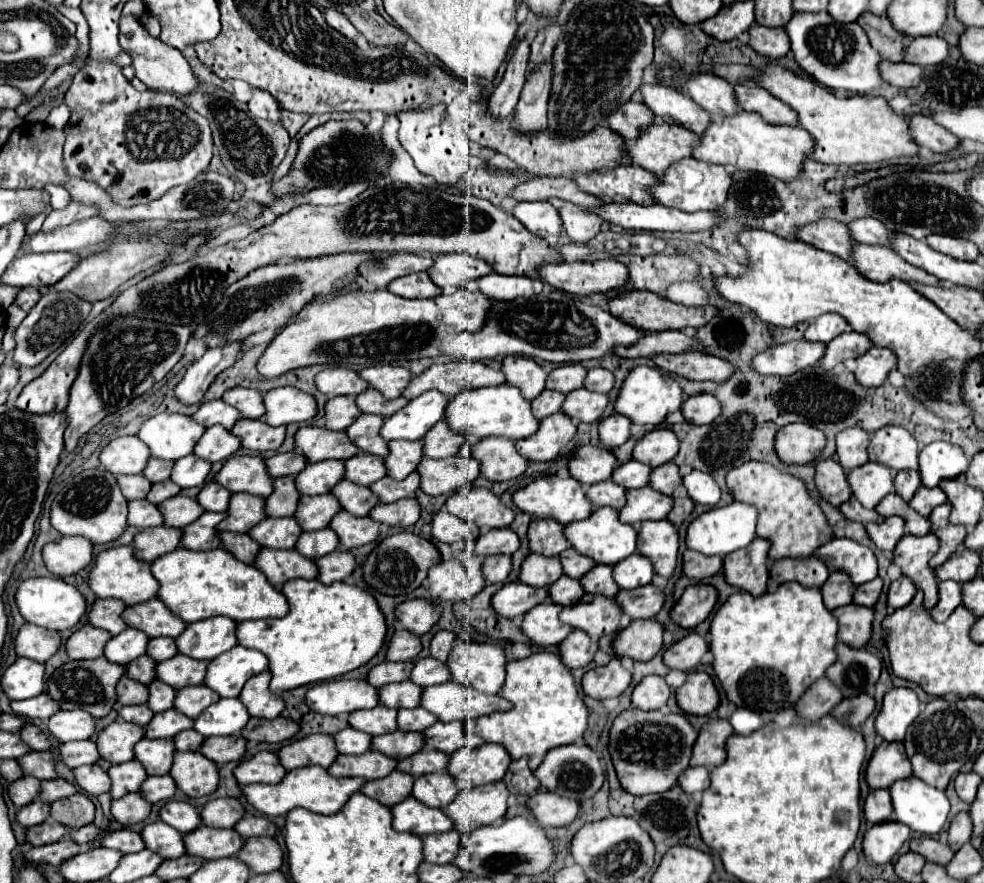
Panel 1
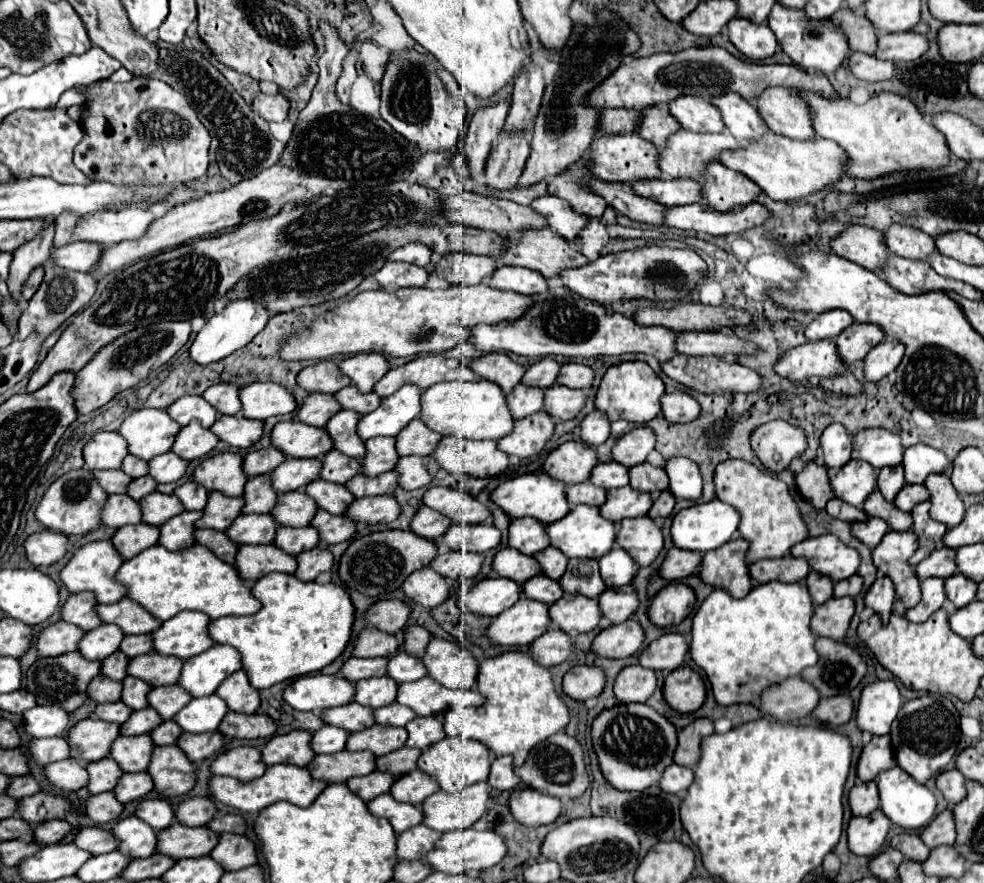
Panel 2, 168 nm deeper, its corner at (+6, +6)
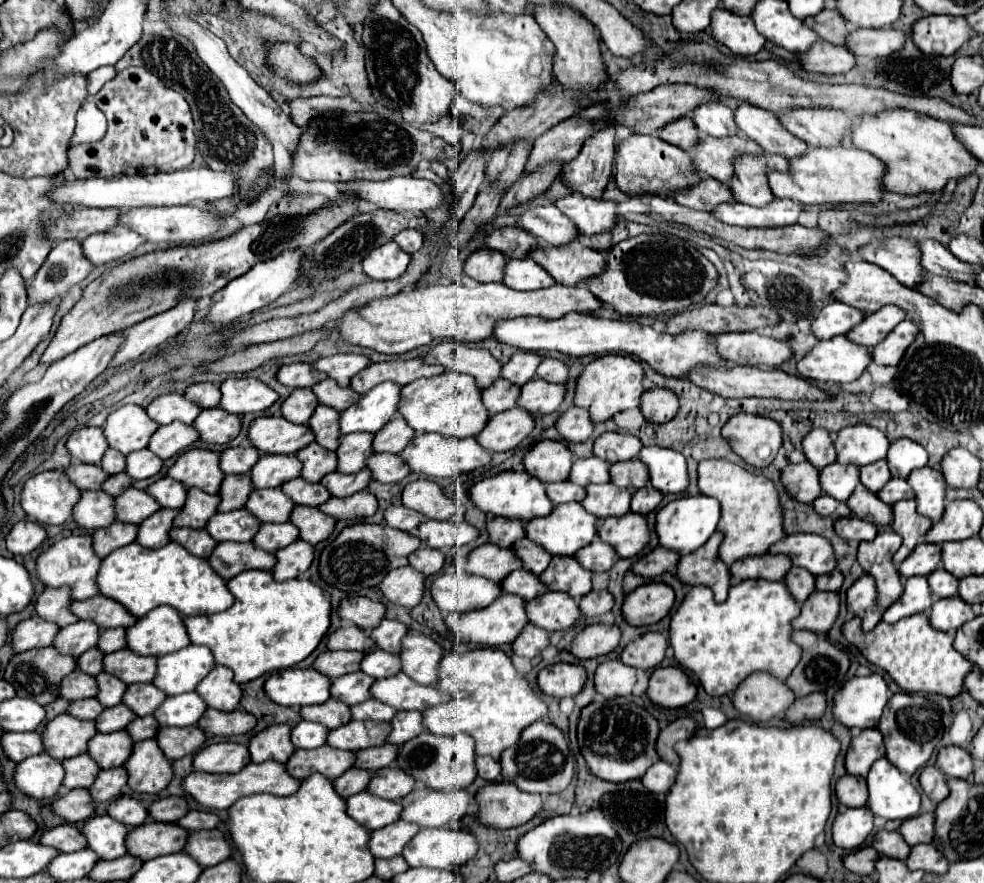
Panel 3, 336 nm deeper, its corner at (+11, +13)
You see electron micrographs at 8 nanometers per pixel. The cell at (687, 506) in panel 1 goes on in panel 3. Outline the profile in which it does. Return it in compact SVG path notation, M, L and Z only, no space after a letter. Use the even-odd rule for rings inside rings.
M648 485L648 487L638 489L638 491L634 493L630 509L632 509L634 513L642 513L642 515L646 515L646 513L654 511L654 509L660 505L662 497L664 497L664 495L662 495L658 489L652 489L652 485Z

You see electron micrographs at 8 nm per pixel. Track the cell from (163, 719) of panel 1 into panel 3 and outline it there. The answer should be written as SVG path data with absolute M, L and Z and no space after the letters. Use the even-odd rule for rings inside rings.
M124 703L106 709L98 719L96 719L96 727L102 733L114 733L120 729L126 729L132 721L136 719L134 711L130 707L126 707Z

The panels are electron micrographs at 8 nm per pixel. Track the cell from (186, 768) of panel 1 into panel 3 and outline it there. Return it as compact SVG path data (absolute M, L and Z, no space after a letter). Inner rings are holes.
M156 739L134 743L132 757L124 765L128 769L128 785L136 793L160 793L174 777L172 761L160 751Z

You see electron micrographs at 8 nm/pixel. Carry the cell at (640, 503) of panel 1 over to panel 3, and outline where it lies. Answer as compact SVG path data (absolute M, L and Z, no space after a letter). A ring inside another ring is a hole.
M614 483L604 485L586 485L588 497L582 501L588 513L596 515L598 519L606 519L612 515L624 515L630 511L632 491L620 489Z

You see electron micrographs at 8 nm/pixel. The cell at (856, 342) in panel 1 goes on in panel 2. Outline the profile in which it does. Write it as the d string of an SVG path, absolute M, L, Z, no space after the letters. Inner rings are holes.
M853 322L845 332L837 336L837 348L841 358L847 364L853 364L857 360L863 360L871 348L881 342L885 334L881 334L881 328L875 328L875 324L857 324Z

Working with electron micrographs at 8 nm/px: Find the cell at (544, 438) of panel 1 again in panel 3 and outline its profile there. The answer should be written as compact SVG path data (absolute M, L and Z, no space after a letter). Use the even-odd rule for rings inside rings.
M516 407L498 415L492 415L492 421L484 427L484 433L478 433L476 439L488 451L510 451L516 449L532 431L534 431L534 417Z

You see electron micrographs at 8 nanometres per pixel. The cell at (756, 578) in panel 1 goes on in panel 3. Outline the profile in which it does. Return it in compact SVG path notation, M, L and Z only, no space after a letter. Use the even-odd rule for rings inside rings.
M716 531L700 549L688 553L678 561L678 579L686 585L708 585L714 589L716 601L726 601L730 589L730 569L722 563L718 549L724 533Z

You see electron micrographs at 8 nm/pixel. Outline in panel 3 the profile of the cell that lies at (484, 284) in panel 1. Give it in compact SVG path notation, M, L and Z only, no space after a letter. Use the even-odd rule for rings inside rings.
M508 259L504 265L502 283L518 291L528 291L552 287L556 281L532 259Z

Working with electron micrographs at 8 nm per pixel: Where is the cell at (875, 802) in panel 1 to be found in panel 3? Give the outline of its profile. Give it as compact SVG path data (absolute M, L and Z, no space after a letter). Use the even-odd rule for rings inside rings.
M844 775L836 783L836 797L846 807L864 807L868 801L868 787L864 777Z

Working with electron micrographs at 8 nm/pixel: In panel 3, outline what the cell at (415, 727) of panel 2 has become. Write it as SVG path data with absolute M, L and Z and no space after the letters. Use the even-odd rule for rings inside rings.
M398 711L396 717L392 719L392 733L388 737L388 743L404 745L422 731L424 731L424 723L420 711Z

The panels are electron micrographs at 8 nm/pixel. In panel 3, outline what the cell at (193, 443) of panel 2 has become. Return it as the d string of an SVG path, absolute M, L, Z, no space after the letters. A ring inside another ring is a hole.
M174 421L170 425L158 427L158 431L152 435L148 449L154 451L162 459L170 459L172 455L180 453L182 449L188 449L198 439L200 439L200 433L192 425Z

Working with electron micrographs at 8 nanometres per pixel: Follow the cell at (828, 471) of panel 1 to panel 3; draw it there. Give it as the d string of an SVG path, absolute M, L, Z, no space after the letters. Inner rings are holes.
M788 463L782 469L782 483L786 491L800 503L812 503L816 497L822 495L820 487L820 471L810 463Z

